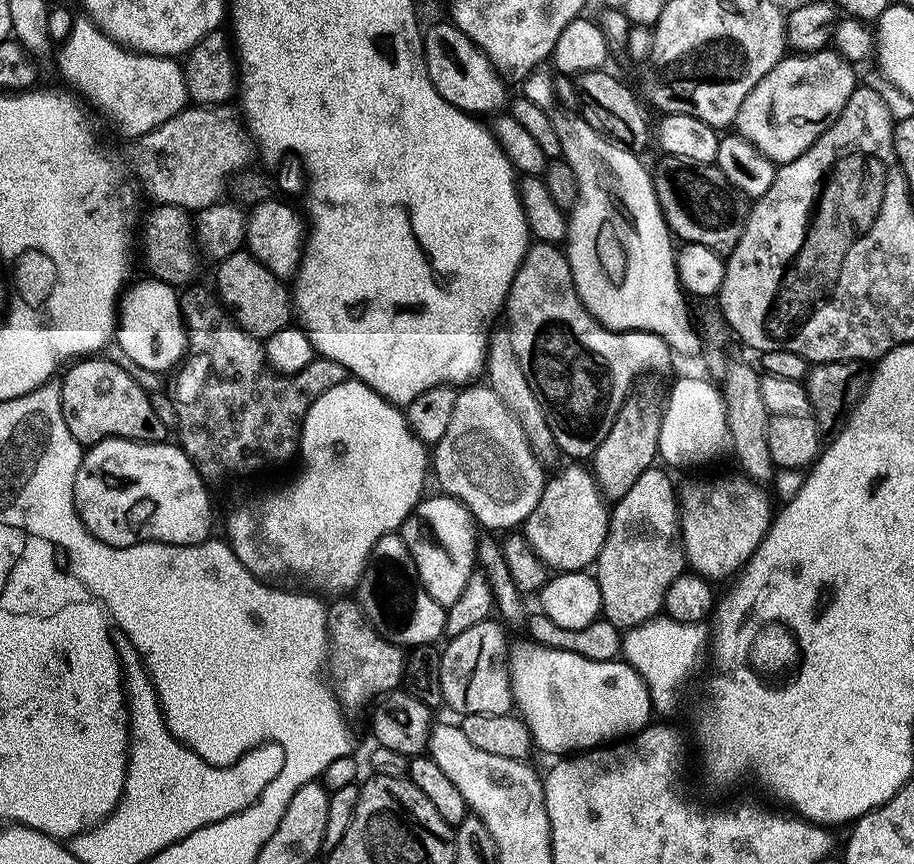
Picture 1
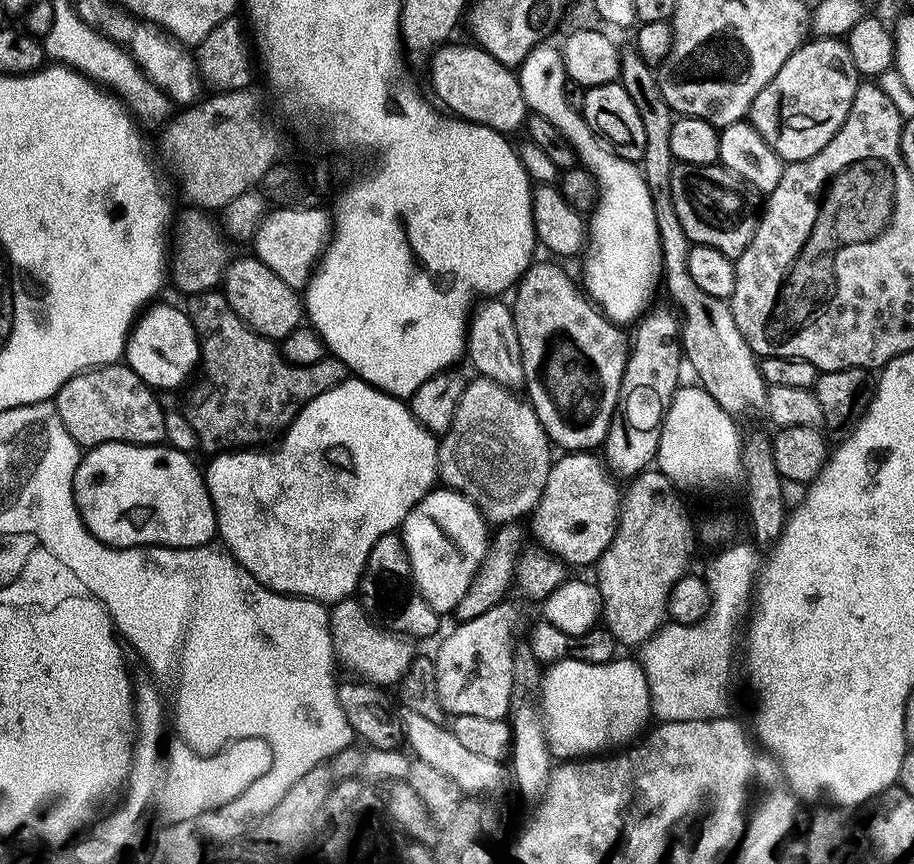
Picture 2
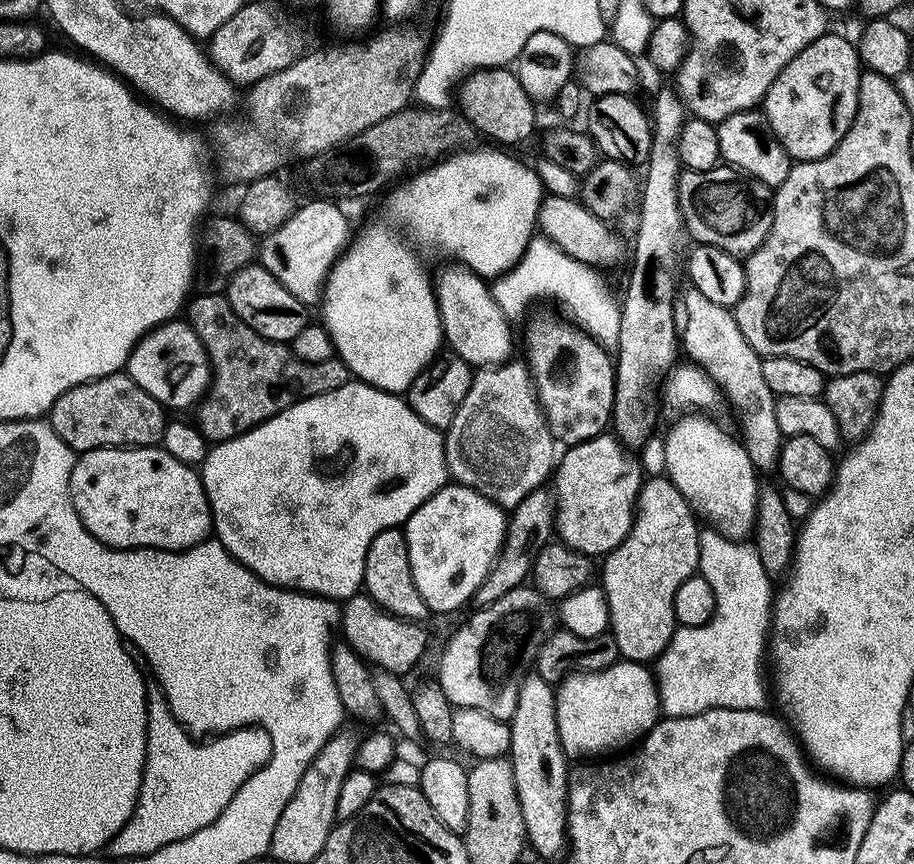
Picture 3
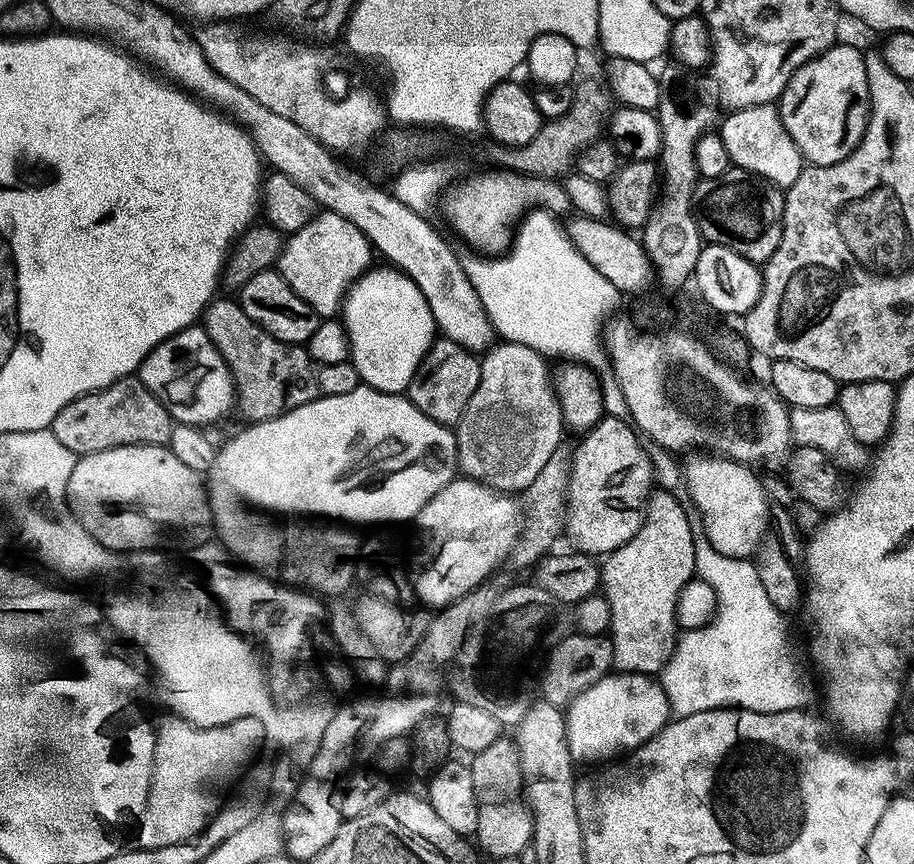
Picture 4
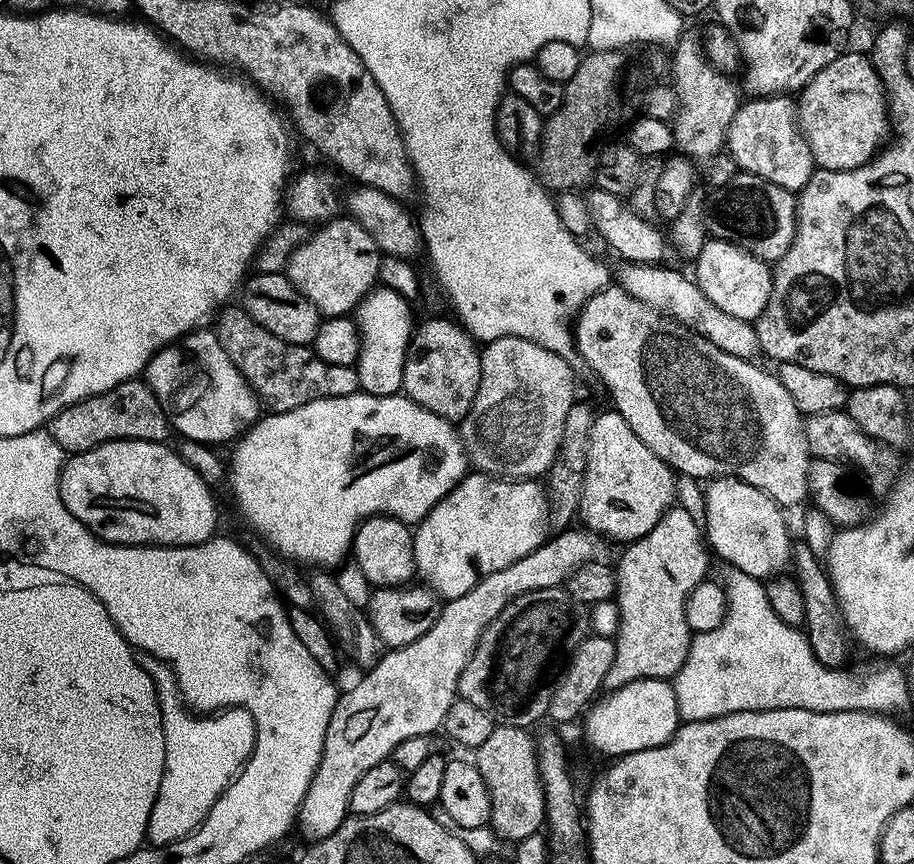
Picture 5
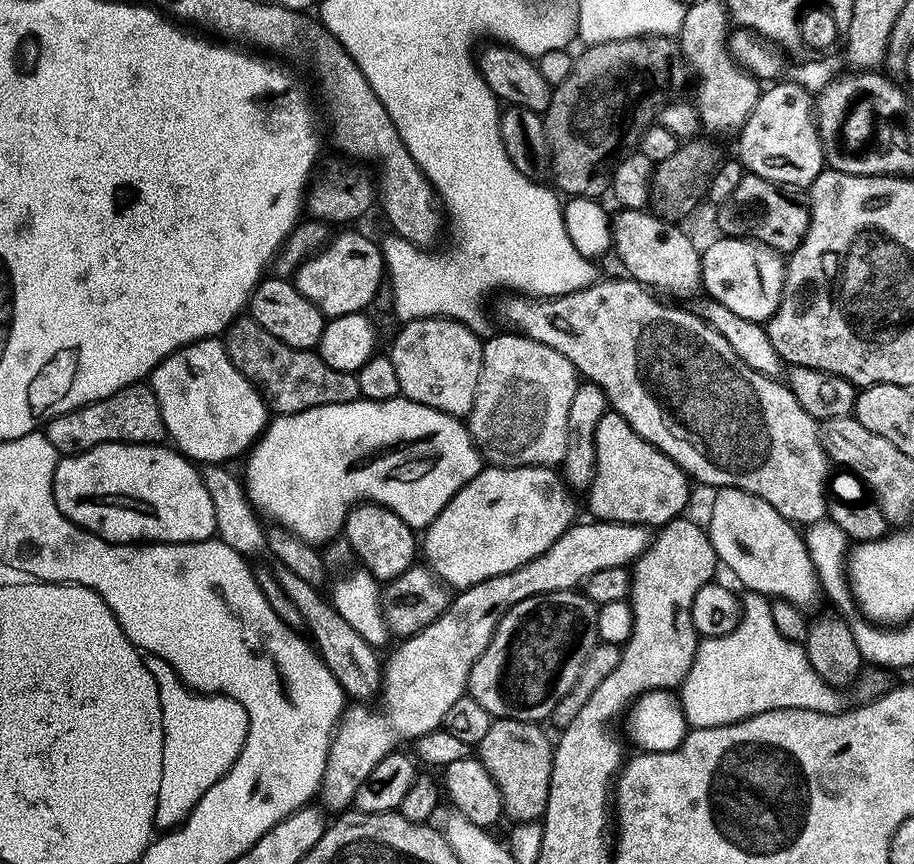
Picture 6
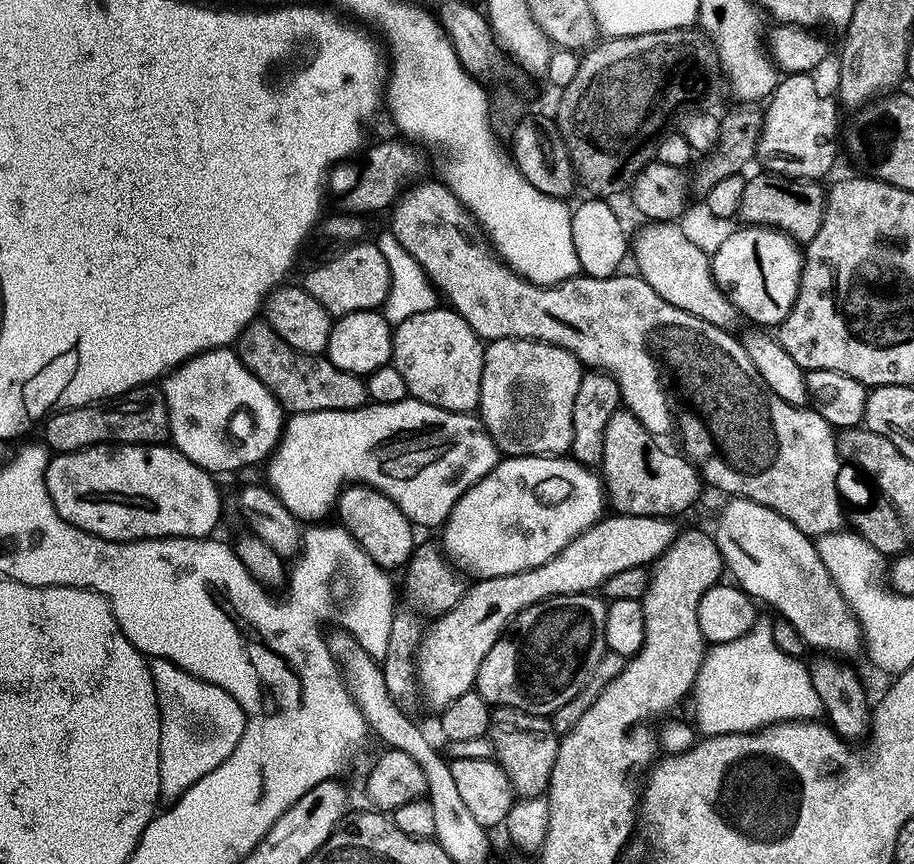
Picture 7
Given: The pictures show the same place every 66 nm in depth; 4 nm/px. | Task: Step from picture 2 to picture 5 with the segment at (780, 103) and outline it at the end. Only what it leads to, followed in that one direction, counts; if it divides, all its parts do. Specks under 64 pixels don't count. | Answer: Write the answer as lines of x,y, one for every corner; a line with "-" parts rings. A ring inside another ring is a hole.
841,51
834,62
810,77
798,92
796,123
810,146
815,167
820,170
841,172
867,164
881,151
890,132
884,87
871,59
865,53
863,56
860,52
848,51

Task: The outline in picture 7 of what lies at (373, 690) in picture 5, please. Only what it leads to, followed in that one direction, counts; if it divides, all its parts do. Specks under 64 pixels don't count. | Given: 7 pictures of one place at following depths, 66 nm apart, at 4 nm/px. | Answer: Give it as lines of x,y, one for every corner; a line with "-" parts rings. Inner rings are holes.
608,514
600,519
594,526
590,526
582,534
578,534
578,538
574,538
574,542
570,542
558,554
554,554
554,558
550,558
550,562
542,562
542,566
534,566
522,570
518,574
506,574
505,576
486,577
477,579
475,582
469,583
466,594
462,594
462,602
458,602
458,606
454,606
449,612
442,616
437,616
427,625
426,631
421,639
418,649
418,659
416,662
416,671
418,673
418,684
422,689
422,700
429,704
435,710
442,710
446,706
450,706
450,702
454,702
454,698
459,698
462,694
473,691
476,687
476,679
478,678
478,670
482,666
482,658
486,658
486,654
490,654
490,646
494,646
494,642
498,642
498,638
507,628
508,623
518,615
522,610
526,610
526,606
534,606
543,600
549,600
552,596
569,596
570,594
578,594
586,592
595,593
597,590
603,589
604,583
609,580
611,575
619,574
622,570
630,570
631,568
642,568
651,565
660,557
670,546
670,542
677,534
677,525
672,525
673,521
667,516
621,516
619,514

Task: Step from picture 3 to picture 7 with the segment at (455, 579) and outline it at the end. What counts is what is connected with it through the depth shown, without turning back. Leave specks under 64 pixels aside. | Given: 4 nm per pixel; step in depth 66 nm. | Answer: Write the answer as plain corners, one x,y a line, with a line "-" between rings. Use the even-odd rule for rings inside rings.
504,456
490,474
483,476
458,500
442,526
441,547
453,565
476,578
518,574
550,562
578,534
594,526
605,515
603,479
593,469
562,456

